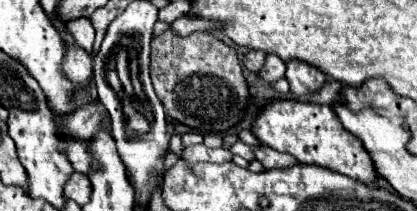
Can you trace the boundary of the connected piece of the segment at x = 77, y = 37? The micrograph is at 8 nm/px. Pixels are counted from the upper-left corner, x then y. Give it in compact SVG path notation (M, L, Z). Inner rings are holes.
M80 18L80 20L72 20L68 22L68 32L72 34L74 42L84 48L88 54L92 54L92 44L94 44L94 28L90 24L88 18Z

